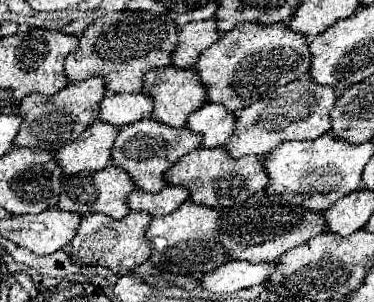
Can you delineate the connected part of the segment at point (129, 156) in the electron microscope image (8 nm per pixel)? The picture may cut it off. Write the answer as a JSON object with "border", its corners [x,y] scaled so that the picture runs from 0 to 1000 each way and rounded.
{"border":[[[409,391],[372,397],[372,404],[356,404],[356,411],[318,430],[318,444],[302,470],[297,543],[307,556],[345,570],[366,629],[420,636],[420,629],[447,616],[436,603],[441,563],[457,556],[468,536],[479,536],[484,517],[516,503],[532,477],[537,477],[537,450],[495,430],[495,417],[489,424],[457,424],[457,417],[441,417]]]}

